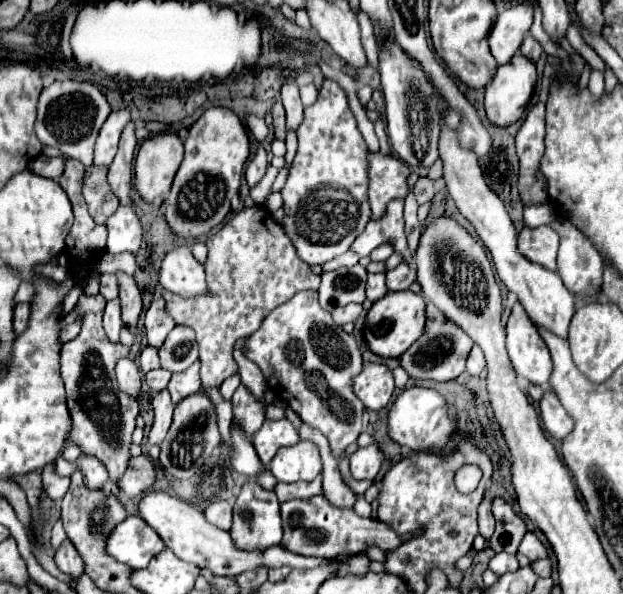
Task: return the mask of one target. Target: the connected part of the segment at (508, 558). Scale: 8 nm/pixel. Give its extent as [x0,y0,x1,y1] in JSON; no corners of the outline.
[489,552,519,576]

